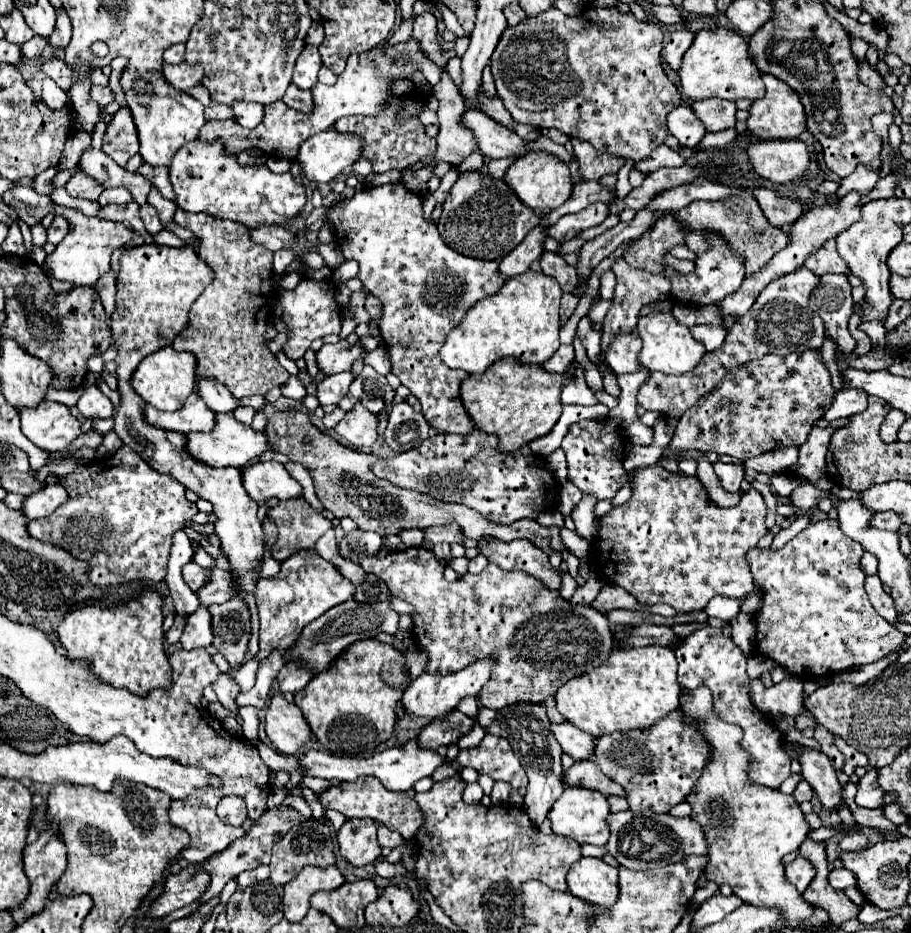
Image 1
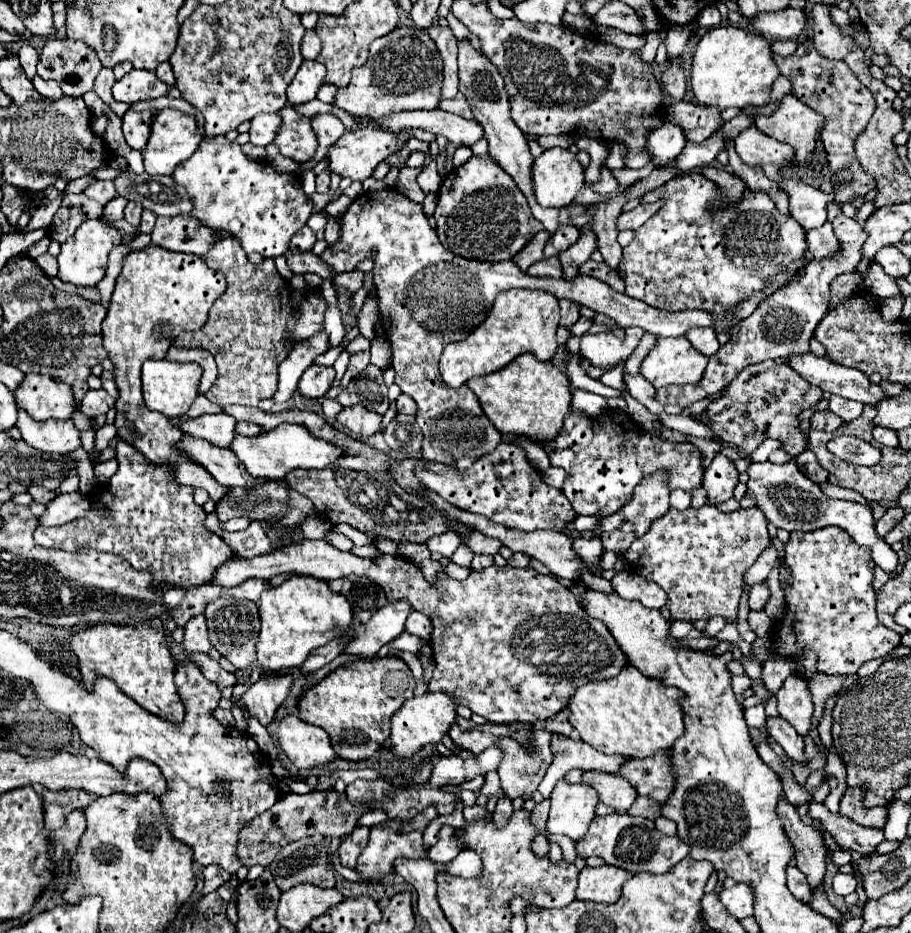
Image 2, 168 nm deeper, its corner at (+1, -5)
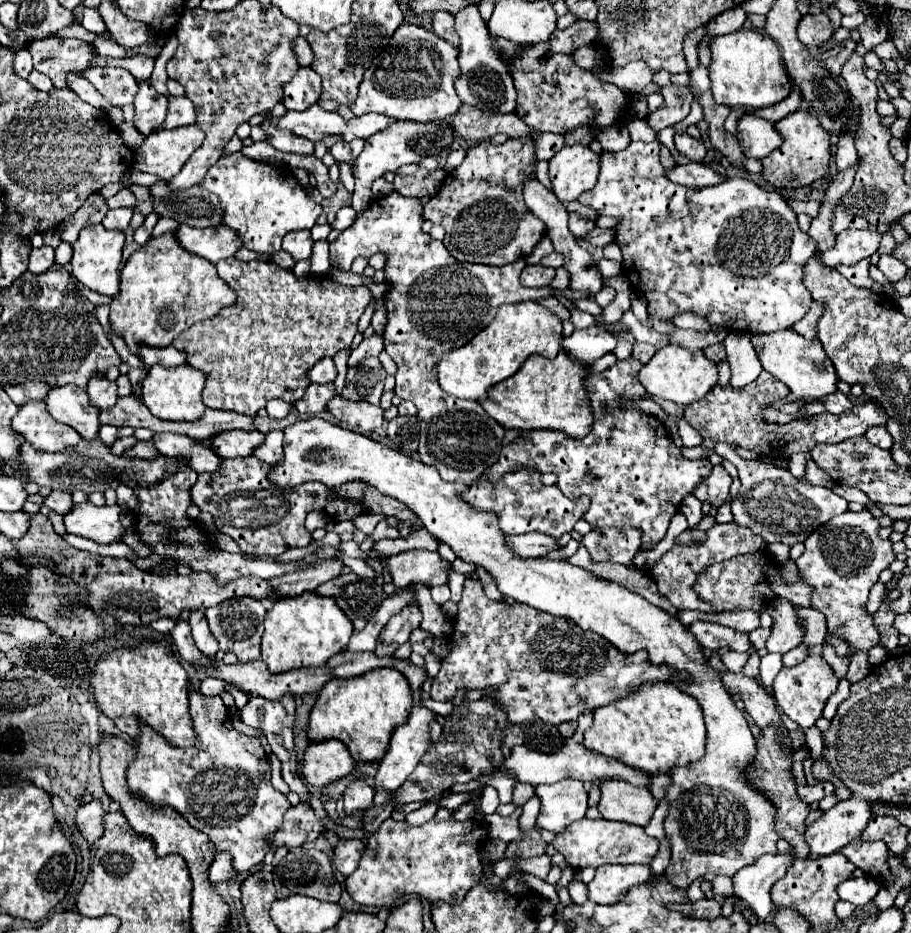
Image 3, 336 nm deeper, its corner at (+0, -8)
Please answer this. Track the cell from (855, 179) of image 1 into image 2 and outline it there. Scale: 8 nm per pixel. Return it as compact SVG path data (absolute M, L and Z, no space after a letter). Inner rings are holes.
M837 203L829 205L827 219L833 223L835 237L839 239L839 249L821 261L807 261L803 275L799 279L791 281L783 289L777 289L755 309L755 313L751 317L739 321L731 331L729 343L723 345L715 355L709 357L707 371L697 385L661 387L655 393L657 401L661 401L663 405L673 403L673 405L689 407L695 401L725 389L735 379L737 373L741 373L745 367L749 367L753 363L761 363L767 359L785 361L789 355L801 355L801 353L809 351L809 339L813 337L817 323L823 319L823 315L829 309L827 307L829 305L829 283L841 273L857 271L857 263L863 259L861 247L867 239L863 225L857 223L855 219L847 219L841 213L841 207L837 207Z

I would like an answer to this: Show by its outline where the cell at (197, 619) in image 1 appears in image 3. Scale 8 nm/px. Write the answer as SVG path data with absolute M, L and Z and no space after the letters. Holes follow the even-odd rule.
M194 610L190 614L190 628L192 628L192 638L198 646L198 650L210 658L216 656L218 652L218 642L216 638L212 636L210 628L208 628L208 622L206 622L206 616L202 610Z

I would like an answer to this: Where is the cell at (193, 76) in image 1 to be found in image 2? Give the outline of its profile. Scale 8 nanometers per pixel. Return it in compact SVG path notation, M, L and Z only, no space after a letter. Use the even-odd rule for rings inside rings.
M131 69L125 77L115 81L113 97L123 103L135 103L141 99L155 99L169 91L165 83L157 79L153 71L145 69Z

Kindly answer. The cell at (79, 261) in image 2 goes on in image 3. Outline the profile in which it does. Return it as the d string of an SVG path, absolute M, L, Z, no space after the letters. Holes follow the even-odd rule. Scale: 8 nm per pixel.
M102 224L86 226L80 230L78 240L72 244L74 254L72 254L72 260L68 264L68 270L86 288L90 288L98 294L116 296L120 290L118 266L122 260L122 246L124 246L124 234L120 230L106 230Z

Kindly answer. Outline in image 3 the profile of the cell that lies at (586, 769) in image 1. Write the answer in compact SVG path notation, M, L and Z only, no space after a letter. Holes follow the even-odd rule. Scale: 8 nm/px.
M616 780L602 782L600 786L602 796L598 802L598 810L606 820L646 826L648 820L652 818L652 812L658 806L658 802L646 788L638 788L628 782Z

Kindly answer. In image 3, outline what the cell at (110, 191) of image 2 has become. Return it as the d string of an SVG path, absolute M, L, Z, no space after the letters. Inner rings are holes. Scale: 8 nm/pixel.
M122 188L116 196L112 196L112 198L106 200L108 208L132 208L134 202L136 202L134 194L128 188Z

